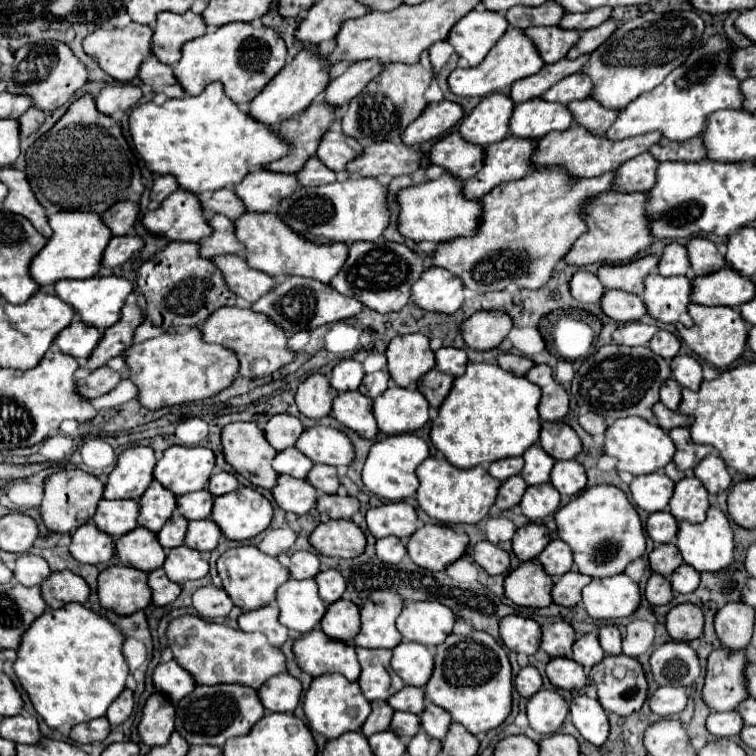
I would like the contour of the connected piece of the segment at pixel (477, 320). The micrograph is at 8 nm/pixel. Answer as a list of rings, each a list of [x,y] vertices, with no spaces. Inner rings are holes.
[[[479,310],[461,324],[461,336],[471,350],[491,350],[509,334],[513,322],[505,312]]]

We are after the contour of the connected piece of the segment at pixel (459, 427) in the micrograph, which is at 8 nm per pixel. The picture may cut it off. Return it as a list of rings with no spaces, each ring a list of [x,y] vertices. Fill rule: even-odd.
[[[469,364],[467,372],[455,378],[451,392],[439,408],[439,416],[431,422],[431,444],[445,454],[447,462],[455,468],[475,468],[479,464],[491,464],[501,458],[521,456],[529,446],[539,440],[541,420],[537,414],[537,404],[541,398],[541,388],[531,384],[523,376],[513,376],[511,372],[499,370],[497,364]]]

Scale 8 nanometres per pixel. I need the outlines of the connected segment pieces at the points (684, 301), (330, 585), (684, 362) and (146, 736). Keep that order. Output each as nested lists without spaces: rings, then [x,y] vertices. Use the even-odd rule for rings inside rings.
[[[651,272],[645,278],[645,292],[643,292],[643,304],[647,308],[647,314],[665,324],[681,322],[683,326],[691,326],[691,318],[687,314],[691,294],[691,282],[685,276],[673,276],[665,278],[657,272]]]
[[[325,570],[315,576],[315,582],[319,586],[319,596],[323,598],[325,604],[331,604],[341,598],[345,590],[345,580],[337,570]]]
[[[679,354],[671,360],[671,376],[675,378],[675,382],[679,382],[679,386],[695,392],[695,390],[699,390],[699,384],[703,380],[701,364],[693,356]]]
[[[151,694],[143,706],[143,716],[137,726],[141,742],[151,748],[163,746],[169,740],[171,732],[175,730],[173,716],[175,716],[173,702],[163,694]]]

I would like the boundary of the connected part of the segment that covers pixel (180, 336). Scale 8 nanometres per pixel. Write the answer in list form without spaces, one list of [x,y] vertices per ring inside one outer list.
[[[199,328],[165,330],[157,338],[133,344],[125,350],[125,360],[129,364],[129,378],[139,388],[139,402],[149,410],[211,398],[229,388],[239,372],[237,354],[219,344],[203,344]]]

